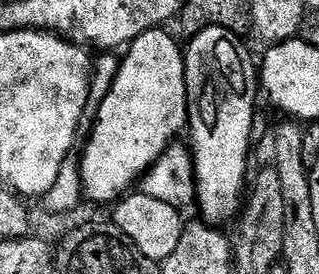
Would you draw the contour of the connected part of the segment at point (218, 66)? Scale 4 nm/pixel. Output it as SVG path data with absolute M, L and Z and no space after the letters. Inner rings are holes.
M211 27L207 31L197 33L193 37L188 38L187 44L184 46L185 55L185 96L189 102L189 120L187 122L187 134L189 133L188 144L191 146L193 154L193 173L197 176L197 195L195 198L196 208L201 208L201 213L206 222L221 223L217 221L229 221L238 216L239 210L243 205L243 190L247 185L247 177L245 181L245 172L249 169L249 140L253 137L253 112L257 109L257 93L259 97L259 69L255 64L255 57L249 54L249 49L244 45L242 38L236 33L227 31L223 27Z

